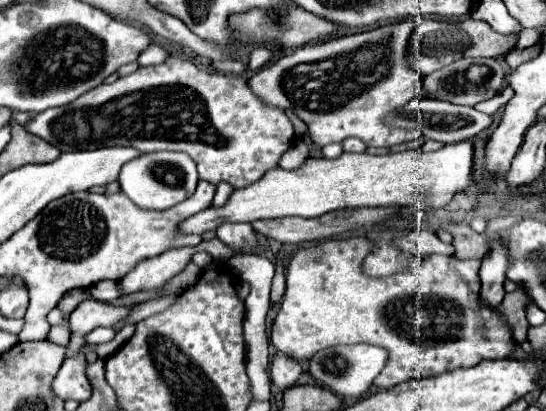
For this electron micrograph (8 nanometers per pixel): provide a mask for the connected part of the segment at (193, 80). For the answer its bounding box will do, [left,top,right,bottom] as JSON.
[26,57,294,189]

